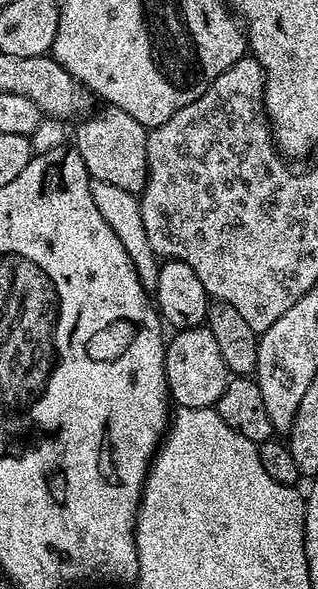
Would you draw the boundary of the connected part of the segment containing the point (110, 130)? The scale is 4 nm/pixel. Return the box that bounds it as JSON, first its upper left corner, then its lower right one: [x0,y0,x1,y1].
[73,105,150,196]

